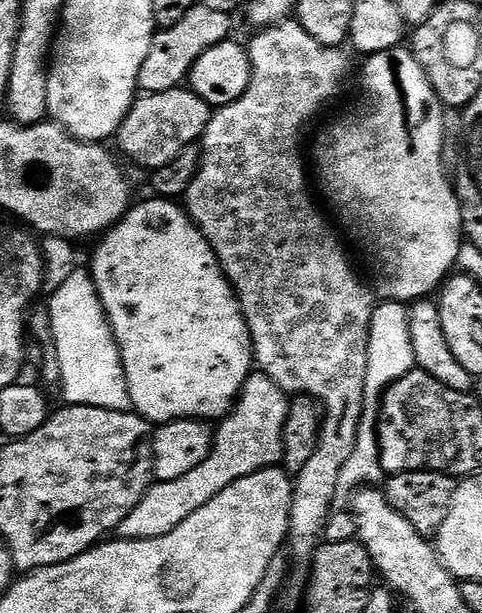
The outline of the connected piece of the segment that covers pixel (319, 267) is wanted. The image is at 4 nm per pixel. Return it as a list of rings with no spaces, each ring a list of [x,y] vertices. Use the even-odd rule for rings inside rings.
[[[294,19],[280,21],[255,33],[258,34],[248,41],[252,67],[248,91],[244,91],[236,103],[213,110],[200,142],[202,162],[184,194],[184,208],[206,237],[234,287],[254,344],[257,368],[287,395],[313,397],[321,408],[322,430],[316,452],[308,459],[304,471],[293,478],[294,498],[288,532],[288,549],[300,560],[309,562],[332,511],[340,470],[348,455],[352,455],[352,447],[356,447],[364,407],[364,375],[368,375],[368,335],[376,297],[371,286],[358,278],[337,235],[318,214],[306,190],[308,169],[302,166],[302,153],[298,150],[302,145],[302,128],[341,91],[350,73],[350,61],[341,48],[316,43]]]

